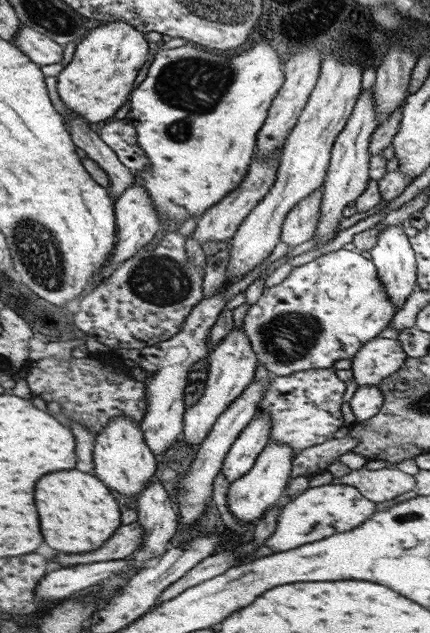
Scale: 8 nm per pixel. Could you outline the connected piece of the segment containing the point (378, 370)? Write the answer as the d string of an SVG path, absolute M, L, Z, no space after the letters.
M375 336L373 339L363 343L353 356L353 359L350 359L352 380L357 388L360 386L377 386L381 379L395 373L403 365L405 358L405 353L397 340Z

